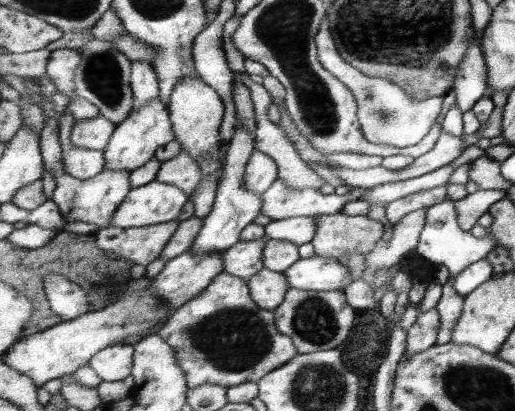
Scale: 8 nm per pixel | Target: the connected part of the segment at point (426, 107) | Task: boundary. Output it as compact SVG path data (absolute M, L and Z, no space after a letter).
M327 17L323 20L316 37L316 45L324 67L343 81L356 96L359 105L359 120L368 141L395 148L409 148L418 145L435 127L438 119L442 118L444 96L416 101L411 94L408 94L395 82L386 81L380 77L368 77L354 65L348 63L343 54L339 52Z

